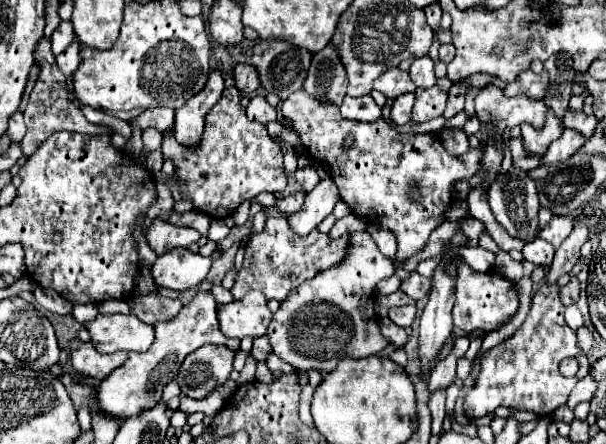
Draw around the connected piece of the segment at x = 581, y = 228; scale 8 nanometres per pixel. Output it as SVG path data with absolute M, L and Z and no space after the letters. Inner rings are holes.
M582 223L574 225L570 237L566 237L566 241L556 249L554 261L546 275L546 289L538 289L536 295L532 297L532 307L524 323L516 329L512 337L508 337L506 341L502 341L500 345L492 347L482 355L480 373L464 399L464 413L468 417L490 415L500 405L508 405L514 409L536 413L538 417L546 417L554 413L554 409L558 409L560 405L566 405L574 385L588 375L590 369L588 357L578 349L576 333L564 323L564 305L560 301L560 287L556 283L558 277L570 273L574 263L580 259L580 247L588 239L588 235L590 229L586 225ZM566 357L576 359L580 365L574 377L564 377L558 371L560 361Z

